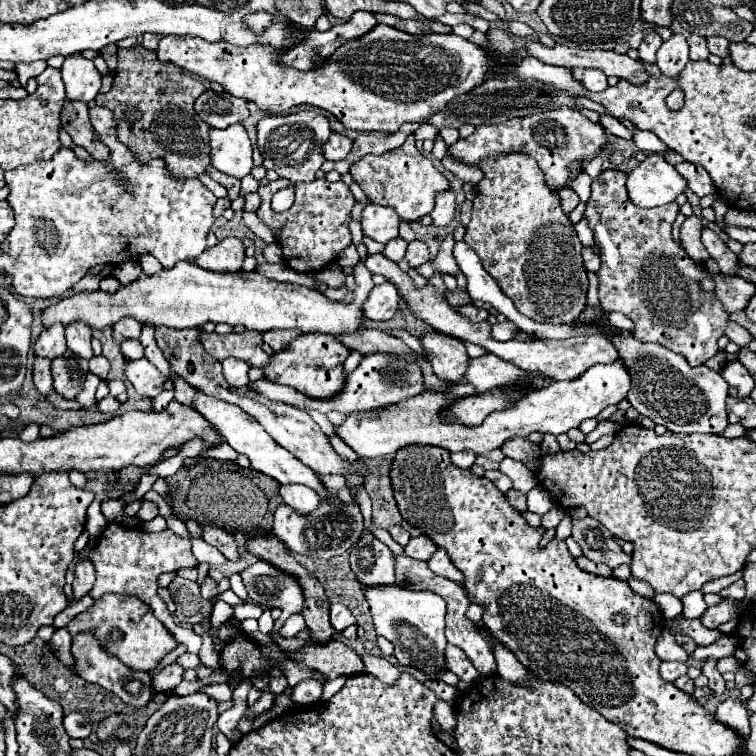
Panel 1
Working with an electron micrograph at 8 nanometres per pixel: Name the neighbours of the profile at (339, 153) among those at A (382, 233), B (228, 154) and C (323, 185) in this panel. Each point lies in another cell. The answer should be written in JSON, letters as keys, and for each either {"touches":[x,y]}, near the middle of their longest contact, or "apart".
{"A":"apart","B":"apart","C":"apart"}

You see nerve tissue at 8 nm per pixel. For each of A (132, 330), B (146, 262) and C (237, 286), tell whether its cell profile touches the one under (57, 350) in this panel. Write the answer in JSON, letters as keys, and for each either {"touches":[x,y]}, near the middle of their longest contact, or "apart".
{"A":"apart","B":"apart","C":{"touches":[54,324]}}

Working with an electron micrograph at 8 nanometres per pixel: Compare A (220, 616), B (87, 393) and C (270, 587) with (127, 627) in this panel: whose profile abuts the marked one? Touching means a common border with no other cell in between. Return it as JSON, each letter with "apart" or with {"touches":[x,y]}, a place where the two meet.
{"A":"apart","B":"apart","C":"apart"}

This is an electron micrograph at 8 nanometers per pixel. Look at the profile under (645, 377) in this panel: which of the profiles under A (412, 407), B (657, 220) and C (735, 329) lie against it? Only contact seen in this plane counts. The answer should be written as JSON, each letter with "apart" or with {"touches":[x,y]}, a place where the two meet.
{"A":{"touches":[629,375]},"B":{"touches":[669,349]},"C":"apart"}

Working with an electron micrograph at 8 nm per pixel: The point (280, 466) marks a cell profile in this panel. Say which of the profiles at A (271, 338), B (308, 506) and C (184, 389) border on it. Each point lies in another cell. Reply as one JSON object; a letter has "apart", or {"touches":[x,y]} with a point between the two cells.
{"A":"apart","B":{"touches":[305,485]},"C":{"touches":[194,399]}}

